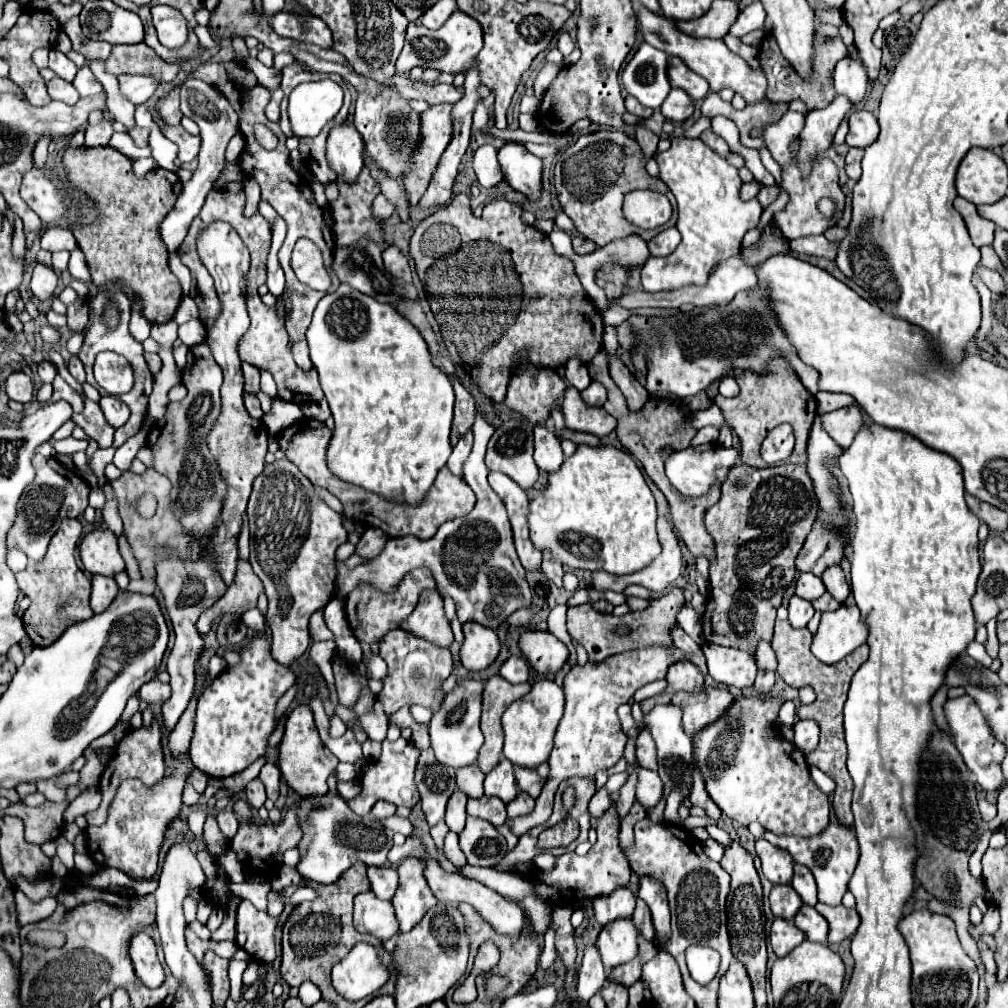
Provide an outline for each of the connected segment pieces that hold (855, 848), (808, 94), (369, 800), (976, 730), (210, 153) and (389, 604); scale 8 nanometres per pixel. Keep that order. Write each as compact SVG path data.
M831 821L823 833L813 837L795 837L795 835L777 835L773 831L765 831L763 839L767 839L771 845L785 849L791 853L795 863L801 863L811 869L817 887L819 887L819 901L827 905L841 905L841 899L847 891L847 883L857 867L859 861L859 845L853 831L843 825L841 821Z
M767 35L761 45L759 45L759 61L761 61L761 69L767 77L767 99L769 101L793 101L793 99L801 99L809 111L813 109L823 109L827 107L833 99L835 99L835 87L833 87L833 71L813 71L813 77L803 79L797 71L783 71L783 55L781 51L777 51L777 41L775 37Z
M397 739L397 741L383 741L383 751L381 757L377 761L369 761L367 769L359 775L359 783L361 783L361 793L353 799L347 799L352 811L357 815L367 815L371 811L371 807L377 801L389 801L395 805L407 805L413 807L419 801L419 791L415 785L415 767L417 767L417 759L419 759L419 749L409 743L407 739Z
M963 695L963 697L957 697L957 699L947 699L945 715L947 715L949 727L951 727L955 747L963 755L965 765L977 775L977 783L981 785L981 789L987 791L987 793L1001 791L1001 787L1005 783L1003 773L1001 773L1001 761L1005 757L1005 747L1003 747L1003 743L997 741L995 735L991 735L991 725L985 719L979 705L975 703L975 699L969 697L969 695Z
M185 79L185 83L181 85L181 111L185 117L193 119L199 129L201 129L201 151L199 151L199 167L195 169L193 177L183 183L183 189L175 201L175 207L167 213L167 217L161 221L159 225L159 233L161 233L161 239L167 247L169 253L177 251L189 231L189 225L191 221L199 215L201 207L203 207L203 201L207 197L207 193L213 189L213 181L219 177L221 169L223 169L223 163L225 163L225 147L229 143L229 139L233 135L239 133L239 115L237 111L231 107L231 103L225 99L225 95L211 87L209 83L205 81L199 81L199 79Z
M419 567L419 569L413 569L411 573L407 573L401 579L399 589L393 593L387 593L387 595L369 583L359 583L359 587L353 593L349 593L345 599L345 613L347 613L347 621L353 629L353 635L359 641L377 645L385 633L397 629L401 625L401 621L413 613L419 593L423 589L435 589L435 579L427 567Z

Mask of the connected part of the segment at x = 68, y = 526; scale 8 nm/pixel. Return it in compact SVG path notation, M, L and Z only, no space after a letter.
M63 519L59 531L51 537L43 561L29 563L27 569L15 573L19 589L23 591L25 597L31 599L29 609L23 615L23 625L31 641L39 647L51 645L61 637L61 633L69 625L89 619L93 615L89 607L91 581L75 561L75 549L79 545L79 539L81 539L81 523L77 519Z

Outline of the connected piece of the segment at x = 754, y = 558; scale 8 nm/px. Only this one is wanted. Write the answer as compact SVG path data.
M737 463L727 473L725 485L721 487L719 503L715 503L705 513L705 527L715 541L715 557L709 569L711 599L709 609L703 615L703 625L707 625L707 617L711 619L711 635L707 637L709 643L755 653L755 647L761 639L771 641L777 607L781 605L785 589L795 579L795 557L803 547L807 535L811 533L817 511L819 501L815 497L815 487L805 463L779 465L769 469L757 469L745 463Z

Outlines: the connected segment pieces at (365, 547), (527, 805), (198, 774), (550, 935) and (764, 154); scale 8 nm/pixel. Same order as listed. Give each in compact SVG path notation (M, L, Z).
M367 527L367 531L363 533L361 541L357 543L357 551L355 553L361 555L361 557L367 557L367 559L377 557L385 549L389 539L391 537L385 531L379 531L377 527Z
M521 791L521 793L517 793L517 797L511 803L507 803L507 815L509 815L509 819L513 819L517 815L527 815L533 811L533 807L535 807L535 799Z
M196 768L195 771L193 771L193 773L189 776L189 781L193 787L199 791L199 793L203 793L207 786L208 776Z
M547 929L547 935L543 935L543 951L541 951L541 961L539 961L539 967L541 969L547 969L553 965L557 957L557 951L555 951L555 929Z
M763 148L759 150L761 161L764 167L771 173L775 178L776 184L781 183L781 168L778 163L772 158L768 149Z

